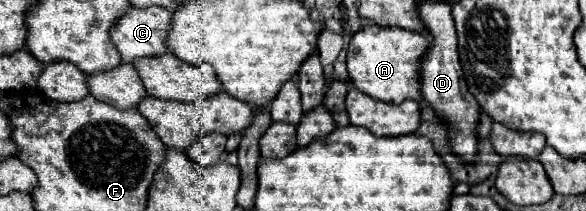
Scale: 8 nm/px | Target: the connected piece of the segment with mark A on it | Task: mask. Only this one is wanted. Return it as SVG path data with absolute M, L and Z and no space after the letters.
M368 24L362 30L358 30L350 40L350 50L346 56L346 68L350 74L348 82L350 86L358 88L360 92L366 92L374 100L400 104L402 100L412 98L422 104L418 84L418 60L426 52L426 48L428 40L418 32L396 26Z

